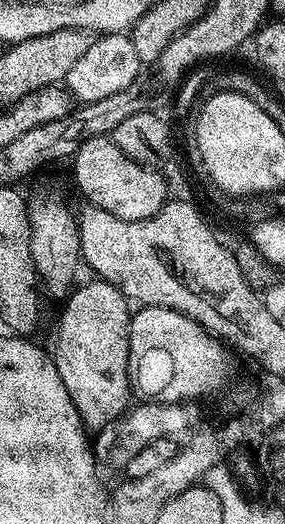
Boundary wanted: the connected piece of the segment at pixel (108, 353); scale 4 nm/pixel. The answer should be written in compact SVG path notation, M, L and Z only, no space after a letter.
M93 279L82 285L66 301L62 314L58 317L58 334L54 337L52 356L56 363L56 371L60 371L60 379L64 379L64 387L68 395L72 395L72 403L76 403L76 411L87 430L106 429L122 420L131 408L130 389L132 393L132 374L130 372L130 319L131 302L117 285L109 285L107 281Z

